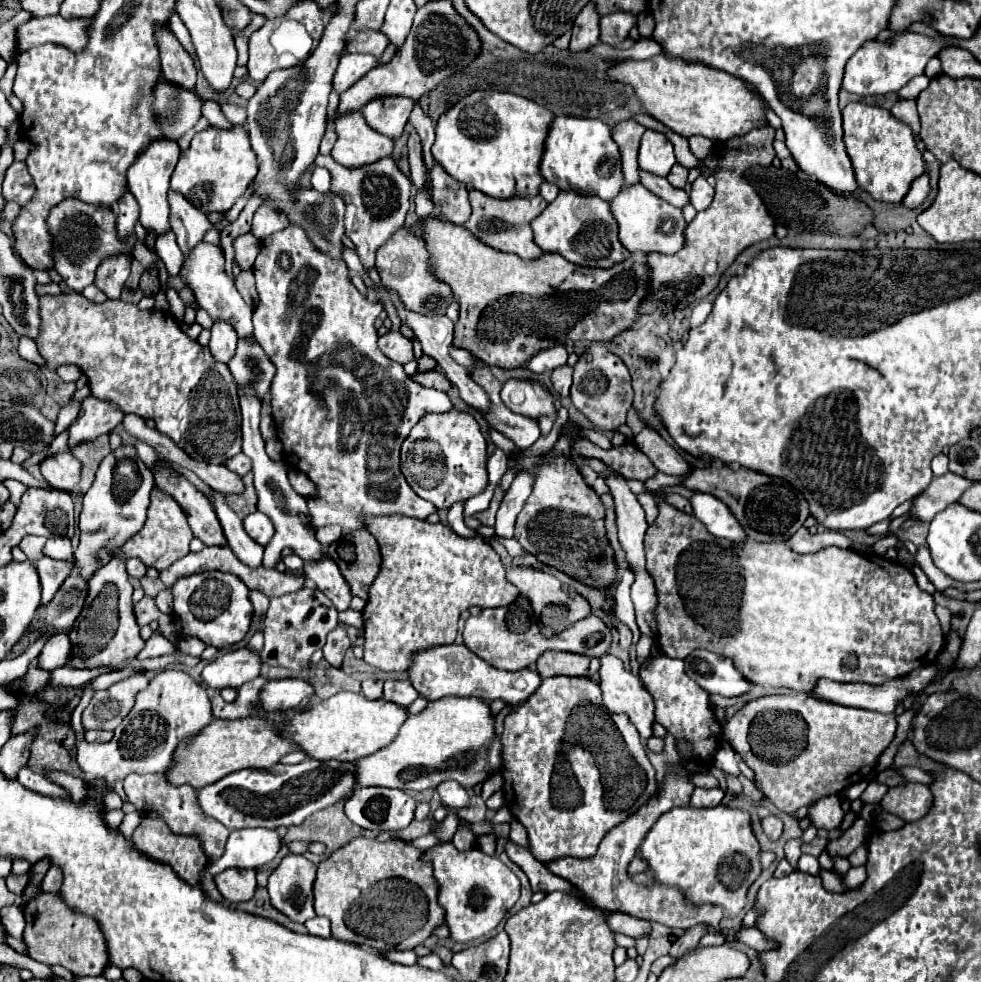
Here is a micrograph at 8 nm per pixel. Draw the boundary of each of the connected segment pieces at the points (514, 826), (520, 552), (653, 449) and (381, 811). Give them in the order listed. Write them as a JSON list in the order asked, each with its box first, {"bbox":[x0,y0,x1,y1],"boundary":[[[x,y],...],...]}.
[{"bbox":[509,819,527,847],"boundary":[[[515,819],[511,821],[511,833],[509,833],[509,837],[511,837],[515,843],[527,847],[527,833],[525,833],[523,825],[519,825],[519,821],[515,821]]]},{"bbox":[494,536,525,559],"boundary":[[[494,536],[495,540],[505,545],[505,549],[507,549],[507,553],[511,555],[511,559],[515,559],[515,557],[523,557],[525,555],[525,549],[519,545],[519,541],[517,539],[505,539],[501,537]]]},{"bbox":[633,427,691,477],"boundary":[[[645,427],[645,429],[635,437],[633,443],[635,443],[635,447],[637,447],[639,451],[643,451],[643,453],[651,459],[651,463],[653,463],[659,471],[663,471],[663,473],[667,473],[667,475],[677,475],[677,477],[691,473],[689,463],[687,463],[671,445],[667,445],[667,443],[663,441],[663,437],[659,437],[657,431]]]},{"bbox":[345,787,415,831],"boundary":[[[365,787],[345,801],[345,815],[363,829],[399,831],[413,821],[415,807],[415,799],[405,791]]]}]

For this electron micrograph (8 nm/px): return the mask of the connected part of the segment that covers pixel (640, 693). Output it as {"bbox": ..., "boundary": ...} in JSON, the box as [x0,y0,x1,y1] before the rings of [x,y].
{"bbox":[599,655,655,739],"boundary":[[[605,655],[601,659],[601,669],[599,669],[599,675],[601,675],[601,691],[603,691],[603,705],[611,711],[611,713],[627,713],[631,723],[635,725],[635,729],[639,731],[639,735],[643,739],[649,739],[653,735],[653,723],[655,723],[655,703],[653,703],[653,697],[651,693],[643,687],[643,683],[639,681],[639,677],[635,677],[633,673],[629,673],[623,663],[613,657],[613,655]]]}

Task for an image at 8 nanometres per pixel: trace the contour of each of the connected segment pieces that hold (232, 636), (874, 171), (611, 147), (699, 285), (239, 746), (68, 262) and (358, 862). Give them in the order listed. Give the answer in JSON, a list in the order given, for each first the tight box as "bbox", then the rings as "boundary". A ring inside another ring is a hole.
[{"bbox":[173,571,253,649],"boundary":[[[205,571],[185,579],[179,579],[173,587],[173,619],[177,627],[177,637],[197,637],[205,645],[217,649],[239,643],[251,625],[253,605],[249,601],[249,589],[229,573]]]},{"bbox":[843,103,925,203],"boundary":[[[849,103],[843,109],[843,131],[859,187],[877,201],[901,203],[911,189],[911,183],[925,173],[923,155],[915,147],[911,129],[897,121],[887,109],[865,103]]]},{"bbox":[541,117,623,201],"boundary":[[[555,117],[545,141],[541,175],[545,177],[545,181],[555,183],[559,189],[595,195],[603,201],[611,201],[623,187],[619,149],[611,137],[611,129],[603,121]]]},{"bbox":[639,127,775,313],"boundary":[[[763,127],[753,129],[743,137],[733,137],[729,143],[721,143],[719,151],[723,151],[721,171],[715,173],[715,199],[705,209],[699,211],[697,217],[687,225],[687,245],[675,255],[647,255],[651,265],[651,291],[643,299],[639,313],[671,313],[677,307],[687,307],[697,299],[707,297],[719,283],[721,275],[729,269],[729,265],[737,259],[737,255],[749,245],[769,239],[775,235],[775,223],[761,203],[755,189],[743,177],[743,171],[749,167],[767,167],[775,157],[773,151],[775,129]],[[707,263],[711,263],[711,273],[707,271]]]},{"bbox":[165,717,297,789],"boundary":[[[247,717],[247,719],[235,719],[235,721],[211,721],[205,729],[201,729],[195,737],[183,739],[179,747],[175,749],[173,763],[165,771],[167,781],[171,785],[191,785],[195,789],[201,789],[205,785],[211,785],[219,781],[221,777],[241,771],[247,767],[257,769],[269,769],[271,765],[279,763],[279,759],[291,751],[297,751],[297,747],[281,737],[277,723],[263,717]]]},{"bbox":[47,201,135,293],"boundary":[[[61,201],[59,207],[51,211],[47,225],[51,225],[51,233],[55,233],[55,269],[65,285],[77,293],[93,283],[103,259],[111,257],[111,253],[131,253],[135,245],[135,237],[131,237],[131,241],[119,241],[115,237],[115,213],[111,209],[91,209],[91,205],[83,205],[83,201]]]},{"bbox":[313,839,445,953],"boundary":[[[351,839],[347,845],[339,847],[337,851],[333,851],[325,861],[321,861],[317,865],[317,875],[315,875],[315,883],[313,883],[313,907],[315,907],[315,913],[317,915],[323,915],[331,921],[331,931],[337,939],[341,941],[349,941],[349,943],[357,943],[357,945],[367,945],[379,953],[387,953],[387,951],[405,951],[405,949],[413,949],[417,945],[421,945],[431,933],[435,927],[443,925],[445,923],[445,911],[443,907],[439,905],[439,885],[433,877],[433,867],[431,863],[423,861],[421,859],[423,851],[413,847],[411,843],[403,843],[403,841],[385,841],[385,843],[379,843],[375,839]]]}]

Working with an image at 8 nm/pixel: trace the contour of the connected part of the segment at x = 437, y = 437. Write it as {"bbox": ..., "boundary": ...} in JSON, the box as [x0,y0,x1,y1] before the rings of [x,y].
{"bbox":[401,409,487,509],"boundary":[[[453,409],[451,413],[423,417],[423,421],[411,429],[401,447],[401,471],[419,497],[433,503],[437,509],[449,509],[453,503],[467,501],[487,487],[487,457],[487,441],[479,431],[479,423],[469,413]]]}

